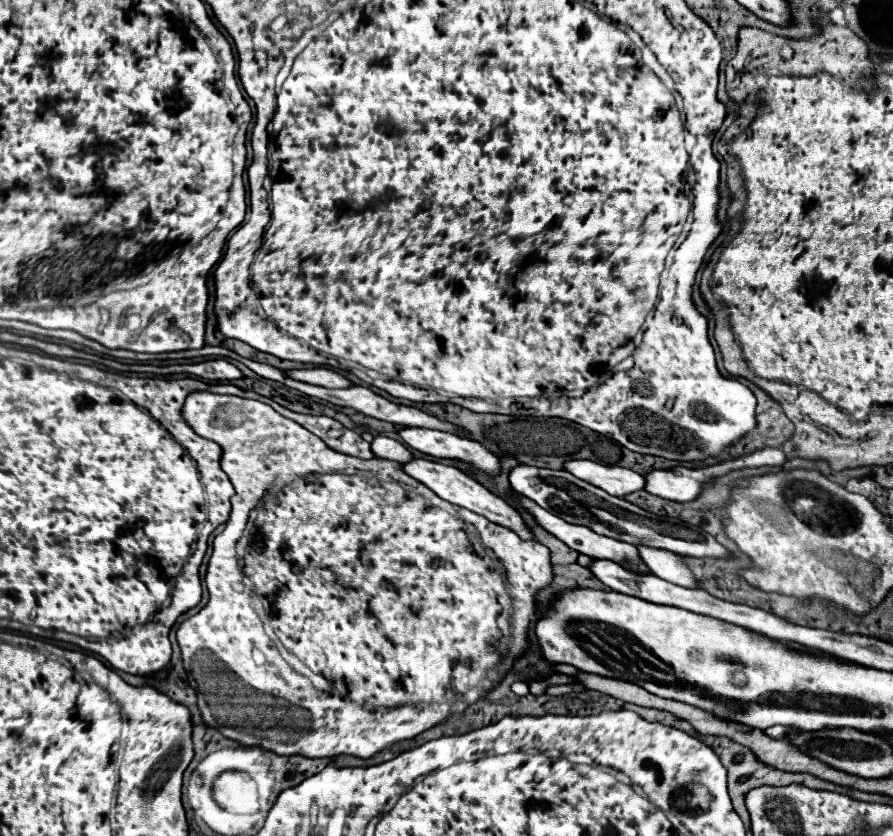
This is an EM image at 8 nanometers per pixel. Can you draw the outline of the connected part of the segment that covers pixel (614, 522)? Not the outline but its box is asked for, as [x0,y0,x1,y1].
[510,465,732,559]

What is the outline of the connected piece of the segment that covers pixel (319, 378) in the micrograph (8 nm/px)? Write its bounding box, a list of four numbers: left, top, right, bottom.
[286,367,352,389]

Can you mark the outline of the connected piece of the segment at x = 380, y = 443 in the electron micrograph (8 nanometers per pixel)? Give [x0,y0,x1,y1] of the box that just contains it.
[370,435,414,463]

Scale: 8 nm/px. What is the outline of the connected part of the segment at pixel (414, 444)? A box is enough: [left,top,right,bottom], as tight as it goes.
[398,427,500,475]

